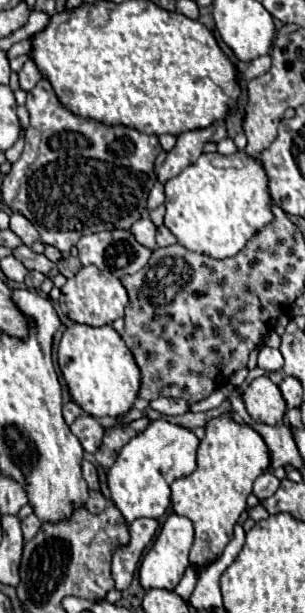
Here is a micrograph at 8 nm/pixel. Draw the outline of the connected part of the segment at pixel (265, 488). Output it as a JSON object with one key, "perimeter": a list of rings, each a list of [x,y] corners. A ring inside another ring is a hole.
{"perimeter":[[[267,470],[267,472],[263,472],[263,474],[255,480],[255,484],[253,484],[253,494],[255,494],[259,500],[265,500],[265,498],[273,496],[273,494],[277,492],[277,488],[279,488],[279,480],[273,476],[271,470]]]}

